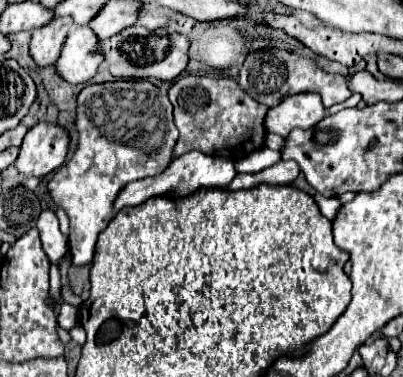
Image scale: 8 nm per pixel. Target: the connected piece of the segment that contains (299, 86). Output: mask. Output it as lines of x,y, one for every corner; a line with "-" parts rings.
258,50
248,54
242,70
240,70
240,80
238,84
258,102
268,104
268,106
276,106
282,98
292,96
292,94
300,94
300,92
318,92
322,96
322,102
326,108
344,102
352,96
344,76
336,76
336,74
328,74
324,70
320,70
314,60
310,58
300,58
292,52
286,50

